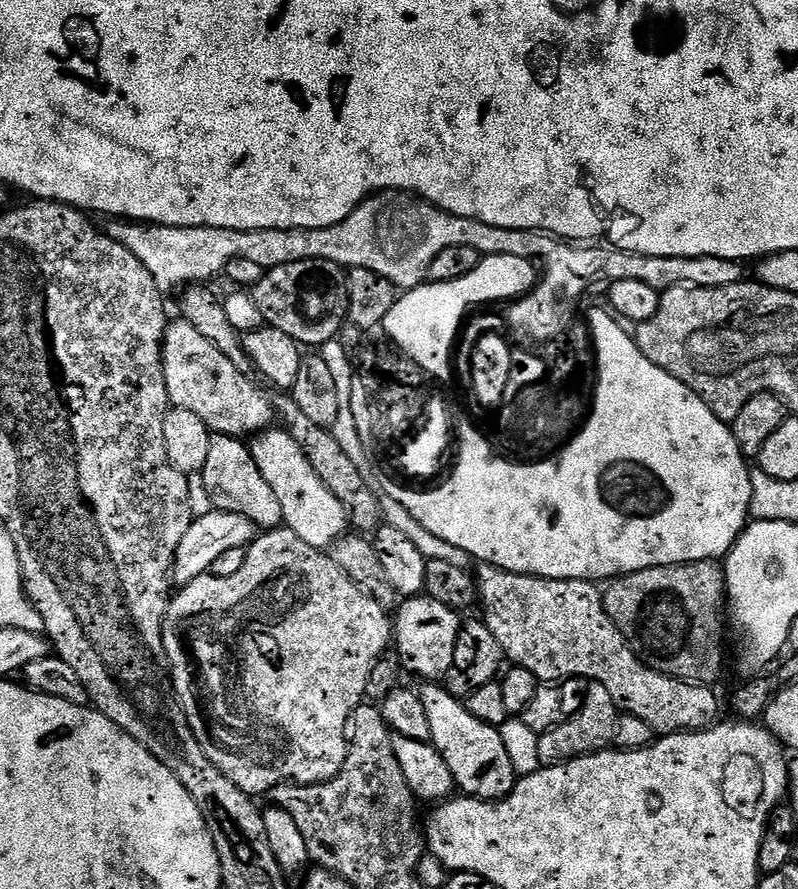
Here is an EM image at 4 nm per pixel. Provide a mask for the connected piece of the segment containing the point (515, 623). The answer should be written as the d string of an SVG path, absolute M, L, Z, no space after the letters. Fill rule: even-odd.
M481 563L475 569L474 575L478 585L478 604L484 613L482 619L490 630L490 634L494 634L494 638L498 638L498 646L502 646L505 657L515 667L530 670L530 674L534 674L537 680L541 682L555 682L558 680L586 680L593 684L601 684L606 686L606 690L610 690L610 698L614 698L616 707L621 713L642 718L642 722L646 722L646 726L650 726L660 736L673 736L676 732L698 732L701 728L709 727L717 723L718 716L716 711L719 710L720 704L716 701L716 696L712 693L711 687L702 684L690 684L687 680L675 680L673 676L662 674L658 670L651 668L649 664L645 664L643 660L637 656L630 645L626 642L626 638L618 630L618 626L614 626L614 622L604 612L604 597L601 589L597 587L591 580L546 580L538 576L526 576L522 572L508 572L504 568L495 568L493 564Z

